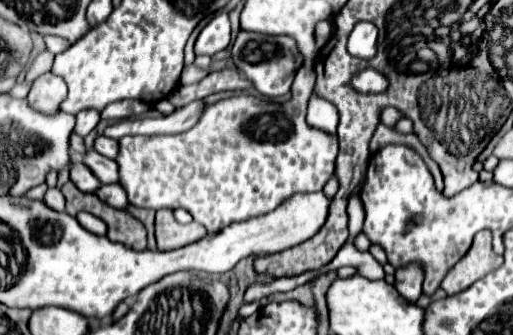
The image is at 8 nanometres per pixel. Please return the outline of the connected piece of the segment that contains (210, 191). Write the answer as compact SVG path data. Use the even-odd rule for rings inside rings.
M300 69L292 85L292 99L286 103L266 101L264 97L238 95L222 99L204 109L198 123L178 135L156 137L122 137L116 163L120 165L122 187L130 195L130 203L148 209L186 209L194 221L202 223L208 233L218 233L234 221L246 221L266 215L280 207L288 197L296 193L322 191L326 181L334 175L334 163L338 155L338 139L326 135L306 123L304 83L314 83L314 71Z

